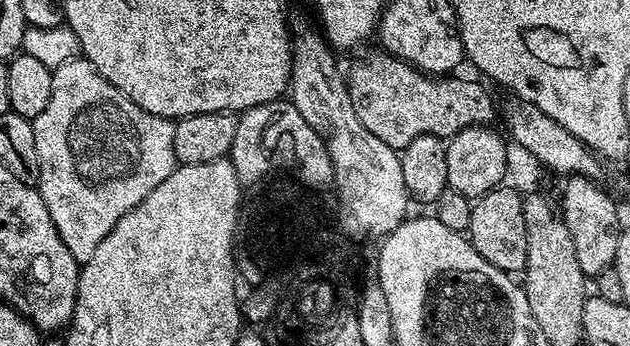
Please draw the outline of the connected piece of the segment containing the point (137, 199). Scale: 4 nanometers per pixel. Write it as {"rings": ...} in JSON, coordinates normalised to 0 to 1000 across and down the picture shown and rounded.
{"rings":[[[138,171],[98,182],[83,202],[79,298],[67,332],[49,341],[54,367],[54,416],[60,425],[60,538],[79,627],[86,639],[98,702],[125,760],[149,737],[149,714],[175,679],[175,668],[208,604],[216,604],[257,517],[279,491],[276,448],[276,379],[279,350],[271,338],[252,338],[213,298],[187,251],[181,251]]]}

